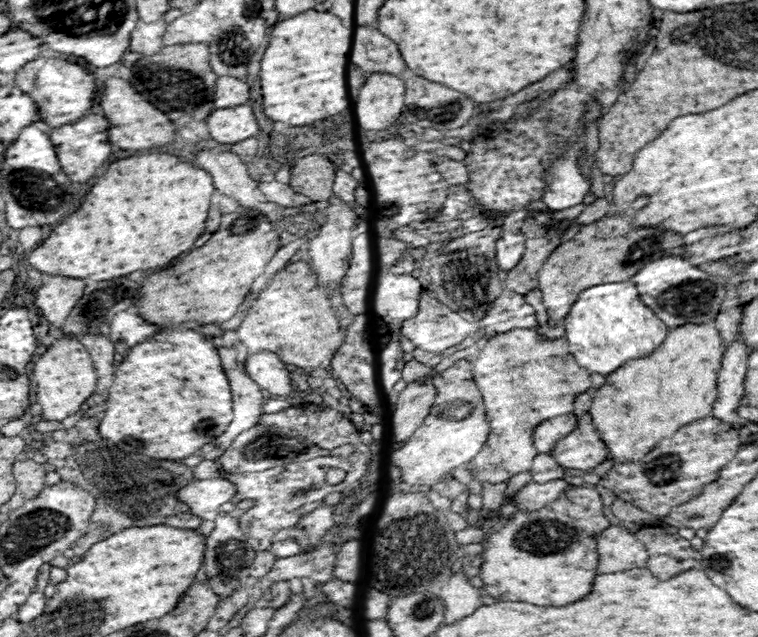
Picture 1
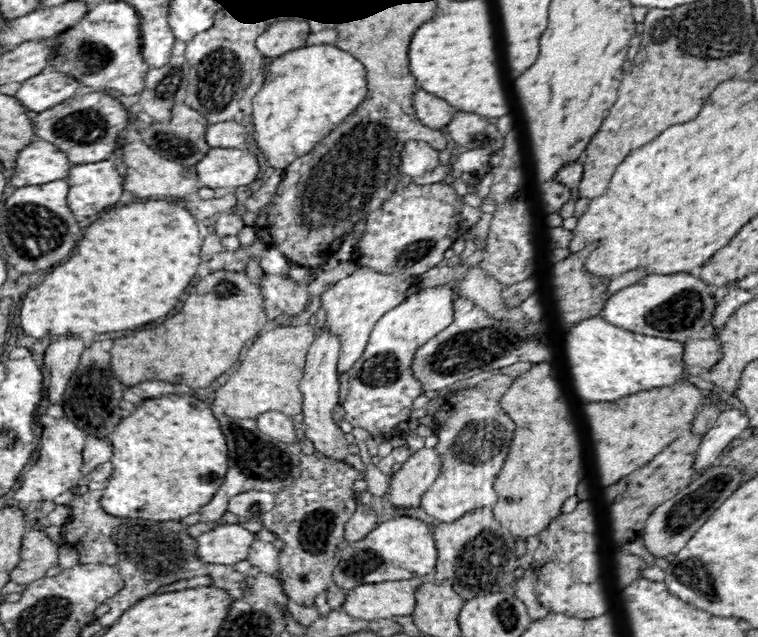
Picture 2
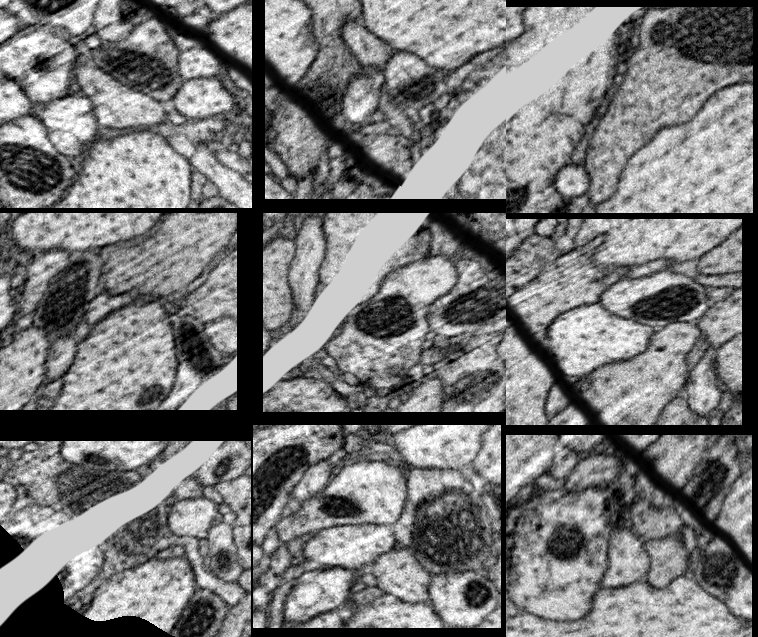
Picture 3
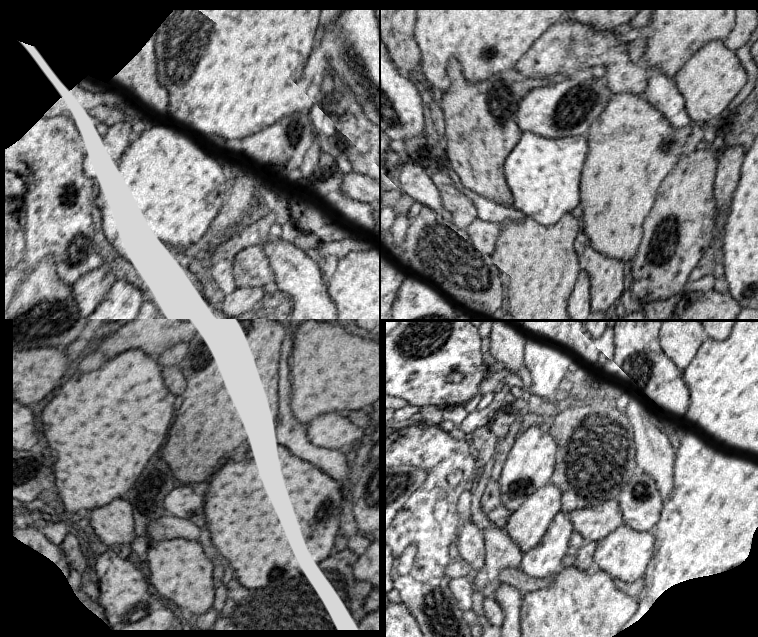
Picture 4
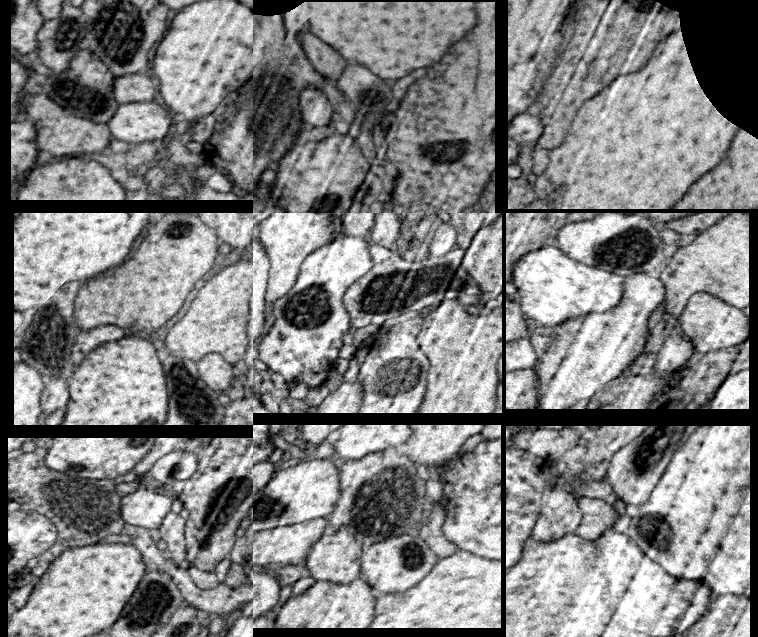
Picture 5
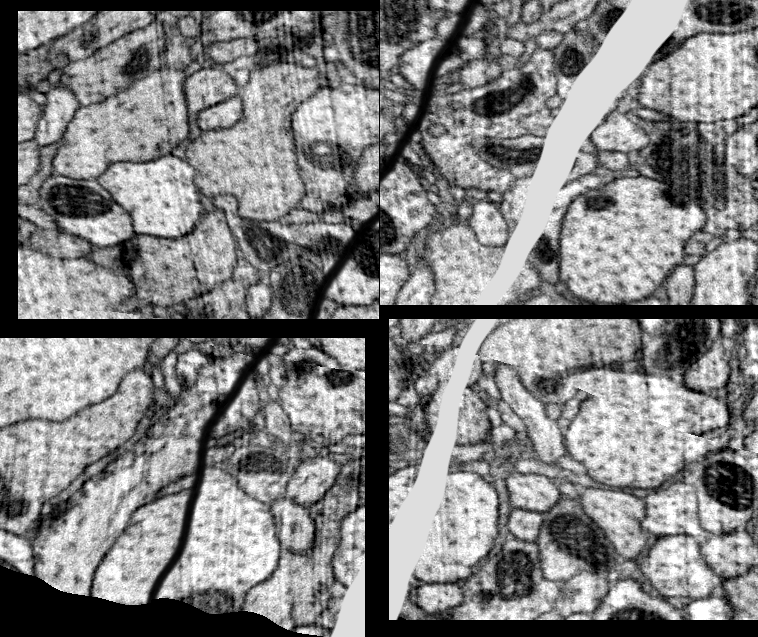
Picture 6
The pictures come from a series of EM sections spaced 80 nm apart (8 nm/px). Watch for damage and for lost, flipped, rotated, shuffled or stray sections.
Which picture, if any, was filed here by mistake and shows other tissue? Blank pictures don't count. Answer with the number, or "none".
none

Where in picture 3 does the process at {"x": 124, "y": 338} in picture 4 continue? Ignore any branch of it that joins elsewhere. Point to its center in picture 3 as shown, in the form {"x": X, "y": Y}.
{"x": 233, "y": 188}

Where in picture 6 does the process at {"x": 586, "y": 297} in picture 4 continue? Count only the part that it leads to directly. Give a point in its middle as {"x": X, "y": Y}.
{"x": 224, "y": 115}

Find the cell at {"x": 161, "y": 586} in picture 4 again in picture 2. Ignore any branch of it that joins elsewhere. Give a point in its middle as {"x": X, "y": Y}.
{"x": 60, "y": 469}

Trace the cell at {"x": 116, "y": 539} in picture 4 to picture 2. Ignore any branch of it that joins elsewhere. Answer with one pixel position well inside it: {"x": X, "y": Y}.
{"x": 64, "y": 357}

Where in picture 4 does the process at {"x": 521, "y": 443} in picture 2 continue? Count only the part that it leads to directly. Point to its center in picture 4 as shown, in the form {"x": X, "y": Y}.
{"x": 533, "y": 272}

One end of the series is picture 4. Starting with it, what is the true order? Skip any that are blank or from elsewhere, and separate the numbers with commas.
4, 1, 6, 3, 5, 2

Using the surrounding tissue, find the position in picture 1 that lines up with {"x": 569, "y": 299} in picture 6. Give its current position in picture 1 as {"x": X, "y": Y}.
{"x": 200, "y": 328}

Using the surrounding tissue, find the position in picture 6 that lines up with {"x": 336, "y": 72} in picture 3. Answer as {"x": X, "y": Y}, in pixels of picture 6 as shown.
{"x": 326, "y": 501}

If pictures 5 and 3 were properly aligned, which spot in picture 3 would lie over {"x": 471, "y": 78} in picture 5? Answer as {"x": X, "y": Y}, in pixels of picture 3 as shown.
{"x": 535, "y": 114}

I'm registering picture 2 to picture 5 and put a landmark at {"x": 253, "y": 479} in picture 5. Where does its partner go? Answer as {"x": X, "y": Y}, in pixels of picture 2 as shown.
{"x": 353, "y": 530}

